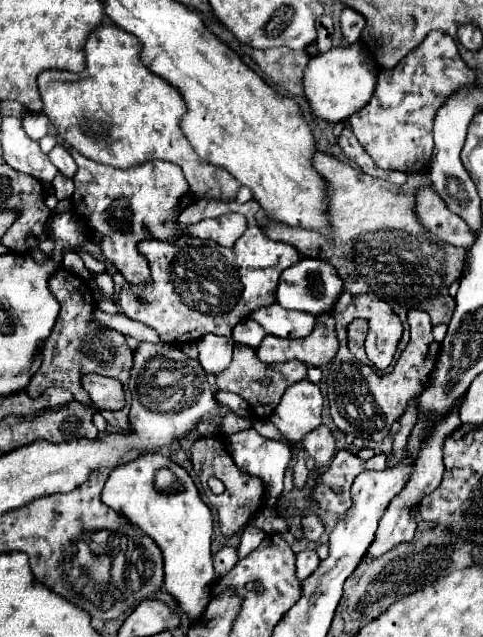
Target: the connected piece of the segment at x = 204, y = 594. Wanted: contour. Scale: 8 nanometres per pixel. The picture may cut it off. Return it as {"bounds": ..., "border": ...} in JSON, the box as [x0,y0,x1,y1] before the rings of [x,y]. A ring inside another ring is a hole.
{"bounds":[101,451,215,621],"border":[[[149,451],[109,473],[101,501],[153,537],[165,559],[165,591],[173,595],[181,613],[185,613],[191,621],[197,621],[211,601],[209,589],[215,581],[211,563],[213,519],[189,473],[165,455]],[[161,469],[167,469],[173,477],[163,489],[157,487],[157,473]]]}

